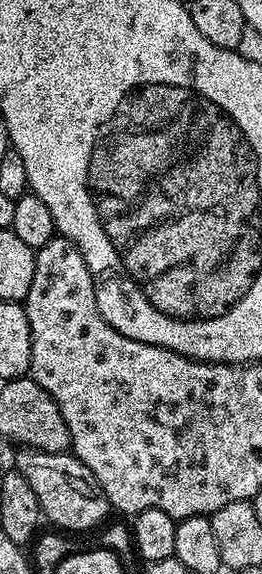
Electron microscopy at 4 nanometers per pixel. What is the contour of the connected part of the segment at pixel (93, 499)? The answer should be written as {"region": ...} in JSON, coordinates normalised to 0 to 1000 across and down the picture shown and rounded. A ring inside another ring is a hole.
{"region":[[[84,786],[84,789],[69,796],[69,810],[61,810],[61,822],[76,828],[92,828],[92,834],[107,834],[107,848],[122,848],[122,857],[137,861],[137,869],[153,876],[153,883],[160,885],[160,899],[183,909],[195,908],[195,916],[218,918],[237,925],[271,925],[267,922],[344,922],[355,915],[374,915],[389,906],[401,904],[405,894],[416,895],[424,892],[420,875],[408,873],[405,864],[397,862],[397,855],[382,848],[382,841],[366,841],[366,828],[351,828],[351,821],[336,821],[336,814],[321,814],[321,807],[305,807],[298,798],[271,793],[263,787],[244,789],[153,789],[141,786]]]}

